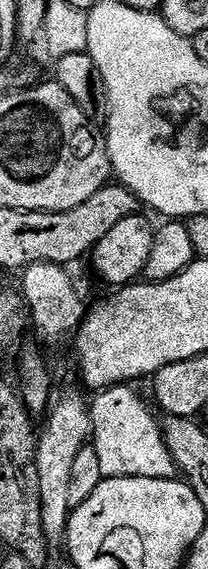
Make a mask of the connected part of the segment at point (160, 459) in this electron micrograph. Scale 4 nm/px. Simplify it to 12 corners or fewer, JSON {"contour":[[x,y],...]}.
{"contour":[[128,385],[91,400],[110,479],[175,479],[160,419]]}

